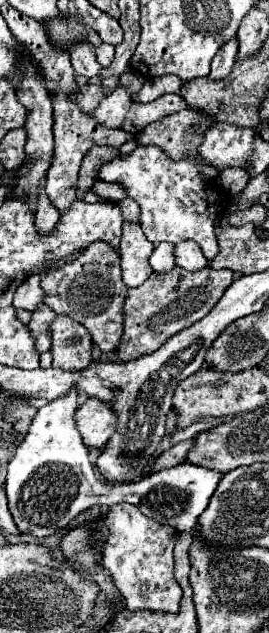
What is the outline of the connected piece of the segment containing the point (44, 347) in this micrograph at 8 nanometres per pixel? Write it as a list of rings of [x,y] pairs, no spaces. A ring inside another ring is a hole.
[[[40,304],[34,312],[32,312],[32,322],[28,324],[32,334],[34,334],[34,340],[36,340],[36,346],[38,346],[38,352],[48,352],[50,346],[52,346],[52,334],[50,334],[50,324],[52,320],[56,318],[54,310],[50,310],[46,304]]]

